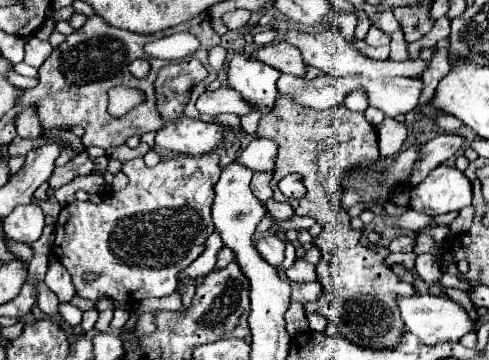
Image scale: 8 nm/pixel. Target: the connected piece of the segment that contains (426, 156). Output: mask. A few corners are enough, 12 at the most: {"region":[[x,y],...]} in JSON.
{"region":[[441,133],[421,147],[411,175],[419,185],[431,169],[455,157],[465,137]]}

